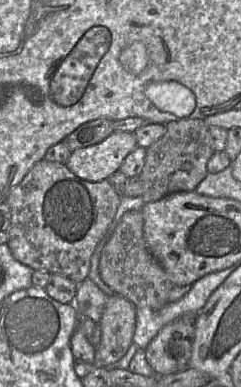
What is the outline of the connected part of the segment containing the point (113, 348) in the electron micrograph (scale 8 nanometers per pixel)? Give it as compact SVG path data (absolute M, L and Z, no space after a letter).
M111 295L98 325L102 336L96 347L96 362L102 367L110 367L126 354L133 343L136 307L120 295Z

